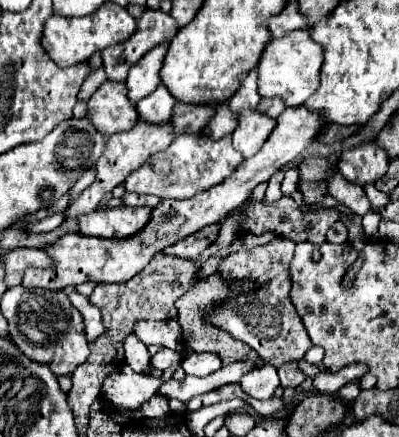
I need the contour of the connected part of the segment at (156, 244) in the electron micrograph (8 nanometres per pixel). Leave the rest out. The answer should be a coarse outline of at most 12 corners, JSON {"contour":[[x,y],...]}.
{"contour":[[285,108],[225,182],[163,200],[125,240],[65,234],[55,270],[23,286],[121,284],[163,248],[221,220],[303,154],[325,120]]}

